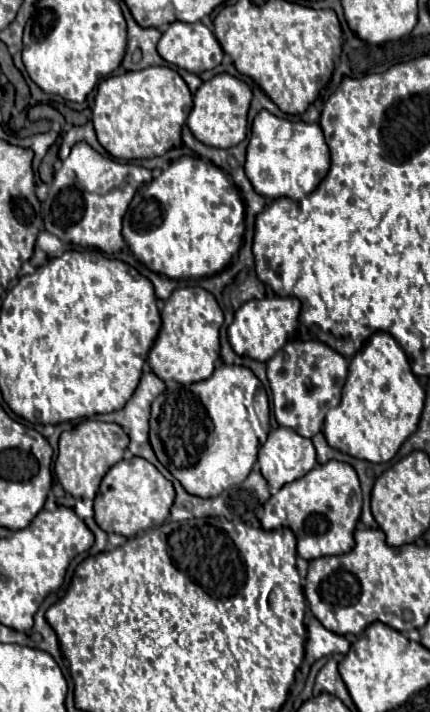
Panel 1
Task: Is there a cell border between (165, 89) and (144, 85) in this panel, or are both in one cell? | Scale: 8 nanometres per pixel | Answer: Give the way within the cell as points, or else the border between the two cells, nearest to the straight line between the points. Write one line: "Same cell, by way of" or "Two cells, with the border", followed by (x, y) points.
Same cell, by way of (164, 79)

